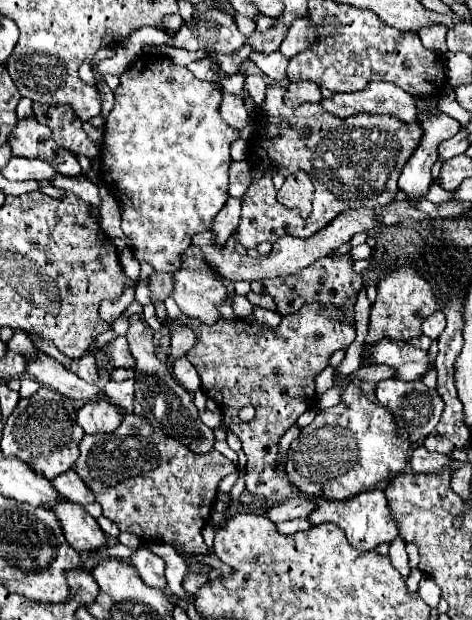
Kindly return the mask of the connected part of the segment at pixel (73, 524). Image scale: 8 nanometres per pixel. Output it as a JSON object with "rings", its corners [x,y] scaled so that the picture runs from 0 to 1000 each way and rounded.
{"rings":[[[125,805],[108,824],[121,831],[121,840],[133,853],[138,869],[163,889],[201,889],[222,879],[222,860],[210,853],[206,840],[176,821],[146,805]]]}

